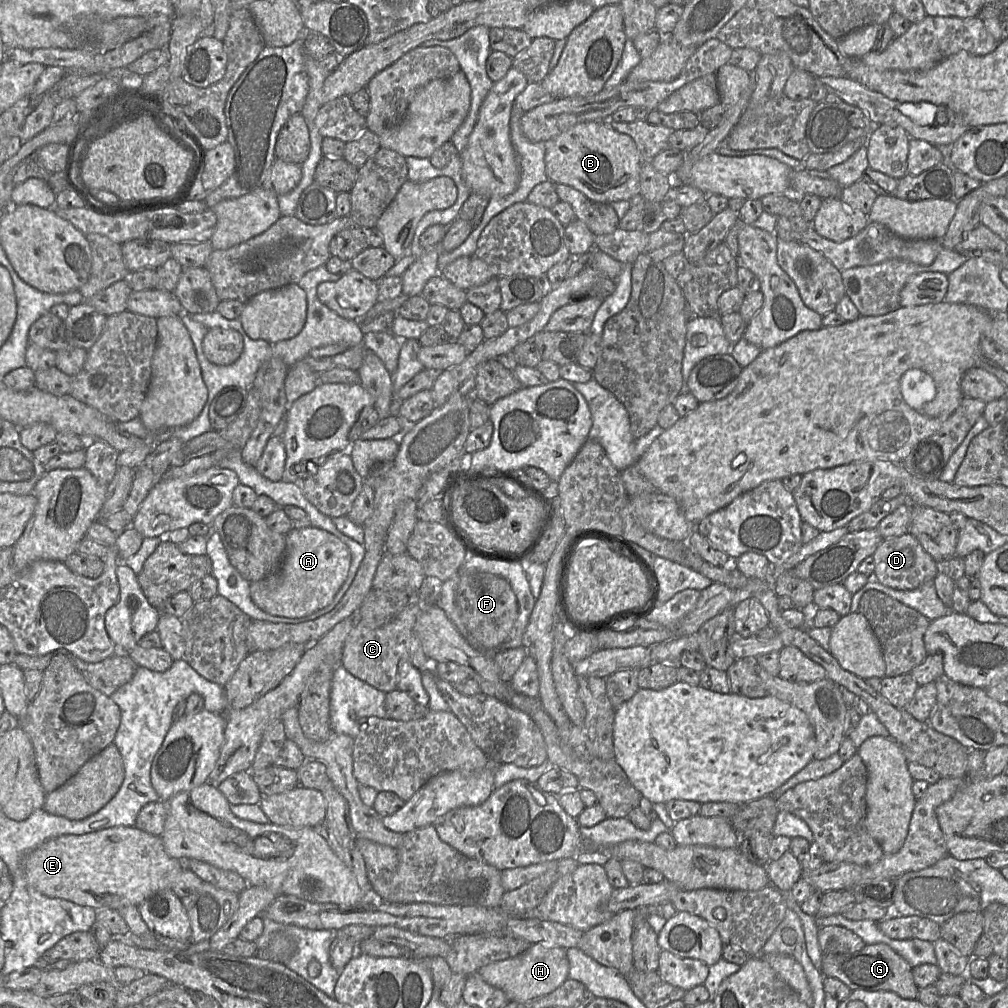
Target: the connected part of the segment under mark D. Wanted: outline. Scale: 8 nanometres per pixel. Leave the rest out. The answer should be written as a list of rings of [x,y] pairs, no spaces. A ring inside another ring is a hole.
[[[909,532],[897,537],[889,537],[882,540],[873,554],[875,564],[873,577],[881,584],[902,591],[917,589],[928,581],[934,580],[942,571],[921,543]]]

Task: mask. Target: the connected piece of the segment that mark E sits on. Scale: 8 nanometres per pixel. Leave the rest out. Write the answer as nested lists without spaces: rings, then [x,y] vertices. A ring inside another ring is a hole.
[[[115,826],[82,835],[49,839],[23,860],[28,884],[50,898],[61,898],[94,909],[122,910],[138,906],[157,891],[170,889],[185,862],[170,857],[161,836],[136,826]]]

